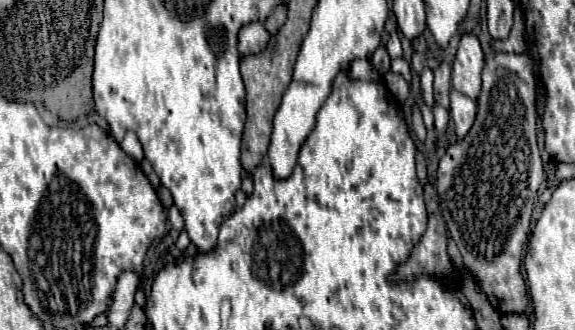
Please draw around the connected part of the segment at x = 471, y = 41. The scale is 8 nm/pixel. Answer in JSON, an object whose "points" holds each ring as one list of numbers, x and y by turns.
{"points":[[466,32,460,38,456,60,452,66,452,86,454,90,470,96,472,100,480,94,480,74,484,68,484,52,480,40]]}

